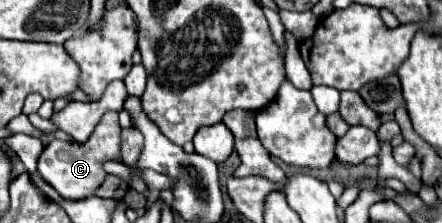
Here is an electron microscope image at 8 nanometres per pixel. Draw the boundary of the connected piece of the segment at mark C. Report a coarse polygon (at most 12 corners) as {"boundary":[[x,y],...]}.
{"boundary":[[109,113],[85,143],[53,139],[39,175],[67,201],[93,197],[121,157]]}

